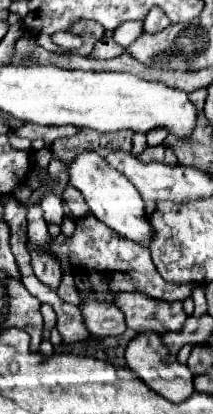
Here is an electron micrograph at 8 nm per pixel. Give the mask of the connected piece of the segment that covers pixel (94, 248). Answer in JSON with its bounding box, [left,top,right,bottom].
[17,186,195,302]

